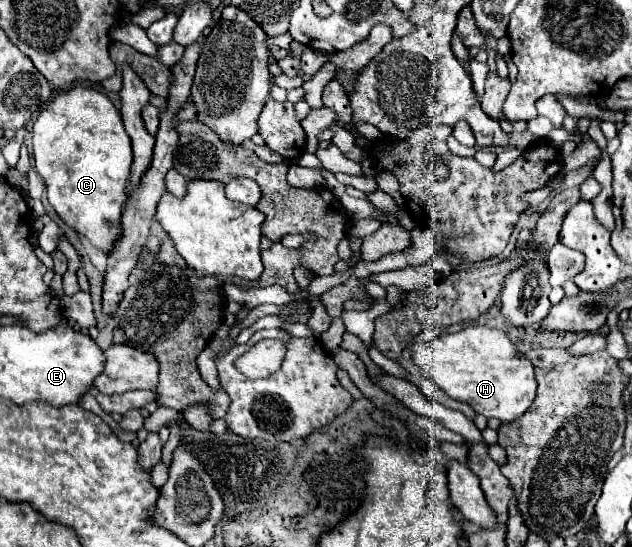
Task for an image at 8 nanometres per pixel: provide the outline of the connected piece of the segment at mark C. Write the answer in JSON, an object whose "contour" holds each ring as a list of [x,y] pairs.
{"contour":[[[72,88],[56,96],[38,116],[34,124],[34,162],[38,174],[44,178],[48,202],[56,214],[78,234],[88,238],[98,250],[110,254],[114,240],[120,240],[122,234],[122,206],[128,200],[126,186],[130,182],[130,164],[132,164],[132,146],[124,130],[122,118],[114,104],[94,88]]]}

